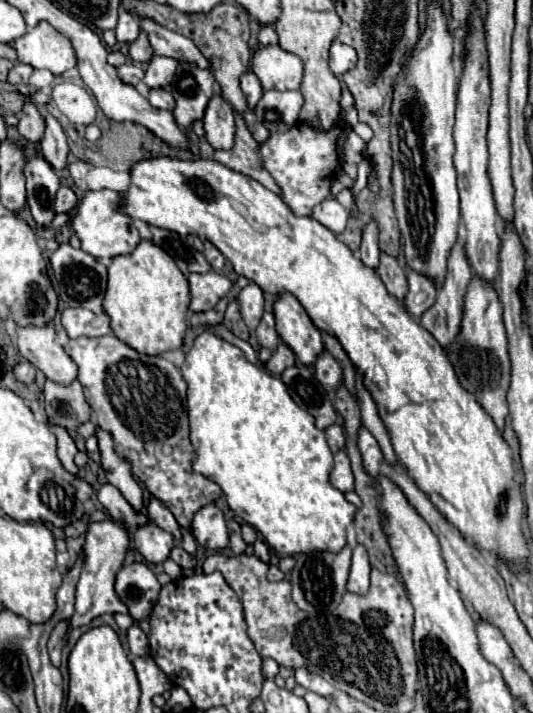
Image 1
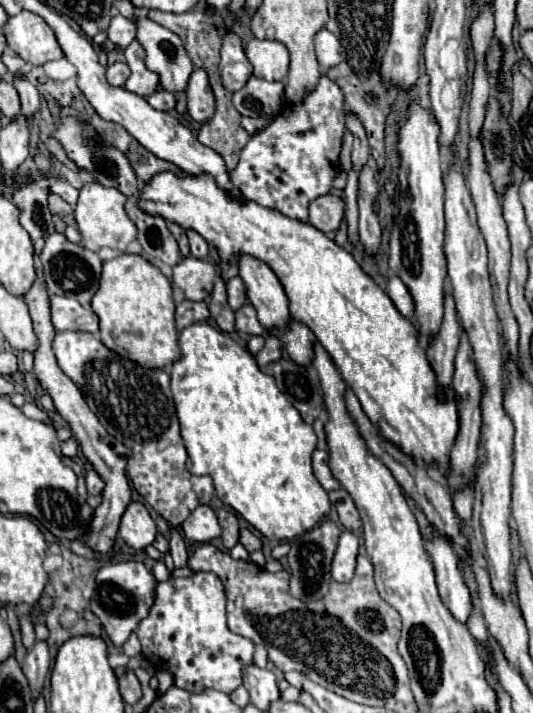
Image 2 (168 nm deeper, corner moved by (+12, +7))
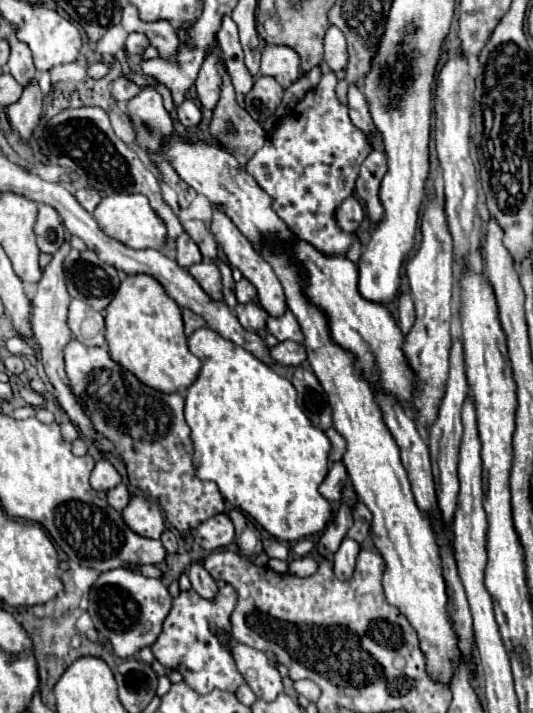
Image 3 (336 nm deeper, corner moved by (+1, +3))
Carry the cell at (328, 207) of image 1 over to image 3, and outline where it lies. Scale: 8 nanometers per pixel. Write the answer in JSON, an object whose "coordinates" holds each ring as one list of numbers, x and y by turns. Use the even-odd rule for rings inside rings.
{"coordinates":[[347,198,335,212,335,220,337,224,345,230,345,232,355,232,357,226,363,222,365,218,365,212,363,212,363,206,359,204,357,198]]}

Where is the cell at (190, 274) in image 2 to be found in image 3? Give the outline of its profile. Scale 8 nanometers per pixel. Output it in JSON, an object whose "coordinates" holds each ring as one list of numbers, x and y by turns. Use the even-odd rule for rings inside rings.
{"coordinates":[[199,262,195,266,189,268,189,274,199,282,199,286,213,298,213,300,223,300,223,292,221,292,221,274,219,268,211,262]]}

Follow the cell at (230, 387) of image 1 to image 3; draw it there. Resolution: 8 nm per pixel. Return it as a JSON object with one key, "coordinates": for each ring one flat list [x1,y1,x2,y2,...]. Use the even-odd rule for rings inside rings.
{"coordinates":[[199,328,189,336,189,350,201,360,199,378,187,388,185,398,185,420,191,428,195,474,201,480,215,482,233,508,255,518,275,538,299,540,321,532,331,516,331,504,317,488,329,472,331,442,299,408,293,384,211,328]]}

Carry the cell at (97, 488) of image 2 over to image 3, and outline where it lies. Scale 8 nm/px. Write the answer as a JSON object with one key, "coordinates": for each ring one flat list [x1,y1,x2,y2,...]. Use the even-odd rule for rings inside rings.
{"coordinates":[[103,458,103,460,99,460,95,464,95,468,91,472,91,486,95,490,107,492,107,490,115,488,119,482,121,482,121,476,119,476,119,472,115,470,115,466,109,460]]}

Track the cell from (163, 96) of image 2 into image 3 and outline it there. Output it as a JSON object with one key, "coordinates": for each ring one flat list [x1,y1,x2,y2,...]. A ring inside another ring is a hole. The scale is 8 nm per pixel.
{"coordinates":[[185,100,181,106,177,106,177,114,179,114,179,122,185,128,193,128,201,122,201,108,191,100]]}

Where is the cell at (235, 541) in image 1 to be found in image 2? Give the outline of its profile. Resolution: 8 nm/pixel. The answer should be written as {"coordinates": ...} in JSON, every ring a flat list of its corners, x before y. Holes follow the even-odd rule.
{"coordinates":[[220,510,218,520,222,526,222,544,230,550,238,542,238,518,230,510]]}

